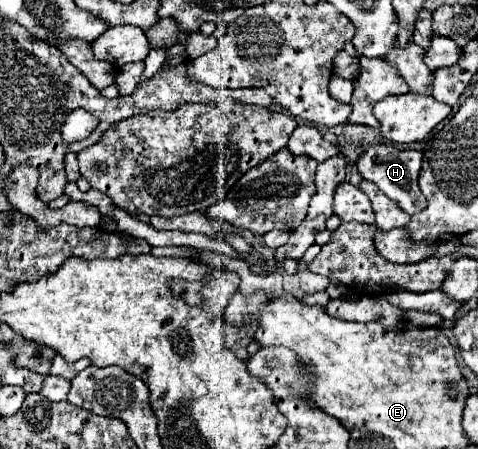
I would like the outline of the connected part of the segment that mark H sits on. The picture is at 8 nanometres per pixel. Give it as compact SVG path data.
M373 144L359 156L357 168L365 180L379 186L379 190L383 194L387 194L391 200L395 200L407 214L415 214L425 208L425 196L421 194L421 190L417 186L421 158L423 158L423 154L419 150L399 150L393 144Z

